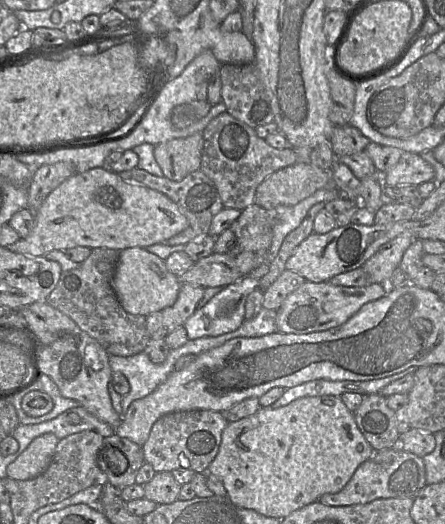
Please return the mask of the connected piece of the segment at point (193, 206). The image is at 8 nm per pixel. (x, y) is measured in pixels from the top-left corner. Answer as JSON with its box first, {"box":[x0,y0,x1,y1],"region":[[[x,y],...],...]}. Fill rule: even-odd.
{"box":[119,167,224,246],"region":[[[139,167],[123,171],[119,175],[129,183],[143,185],[165,194],[177,204],[180,211],[185,215],[188,220],[188,227],[181,233],[161,242],[169,246],[186,245],[189,242],[199,241],[207,236],[213,217],[224,208],[214,182],[201,169],[188,174],[181,181],[172,181],[164,176],[155,176]]]}

